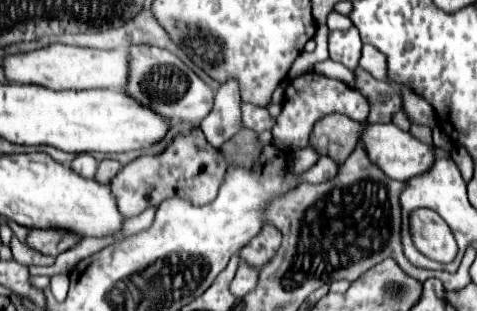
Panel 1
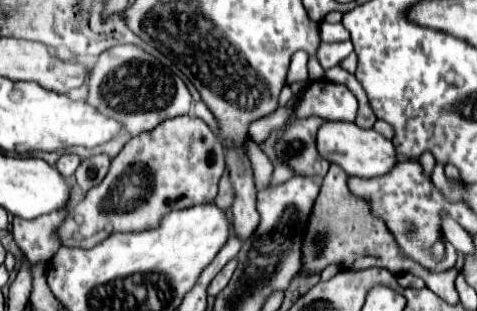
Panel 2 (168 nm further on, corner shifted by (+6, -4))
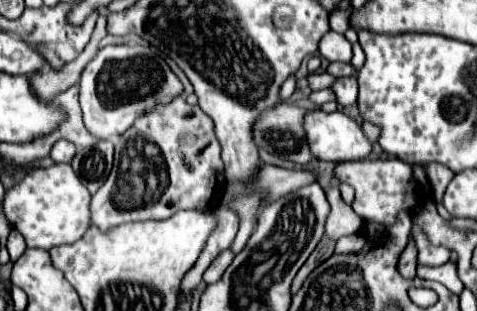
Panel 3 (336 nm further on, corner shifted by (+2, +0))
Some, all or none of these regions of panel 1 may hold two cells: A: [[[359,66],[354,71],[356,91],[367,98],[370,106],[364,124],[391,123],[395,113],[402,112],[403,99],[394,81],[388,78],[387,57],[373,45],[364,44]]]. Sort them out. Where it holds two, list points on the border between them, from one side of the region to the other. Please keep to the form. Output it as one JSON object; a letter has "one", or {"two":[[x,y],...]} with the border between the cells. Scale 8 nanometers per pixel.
{"A":{"two":[[360,68],[368,71],[379,80],[393,85]]}}

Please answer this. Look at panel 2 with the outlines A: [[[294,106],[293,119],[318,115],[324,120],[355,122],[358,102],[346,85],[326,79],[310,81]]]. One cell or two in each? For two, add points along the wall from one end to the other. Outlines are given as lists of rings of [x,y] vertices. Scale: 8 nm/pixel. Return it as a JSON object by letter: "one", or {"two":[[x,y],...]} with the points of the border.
{"A":"one"}

